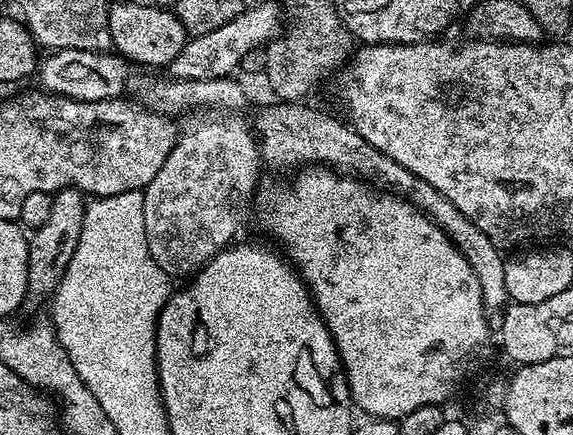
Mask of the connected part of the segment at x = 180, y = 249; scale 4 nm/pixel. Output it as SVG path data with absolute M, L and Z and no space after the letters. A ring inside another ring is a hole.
M165 79L148 85L143 90L141 99L154 111L161 112L167 117L175 118L174 116L180 115L181 112L190 112L190 117L186 120L186 129L184 127L181 129L164 166L160 166L156 178L152 178L152 182L146 185L142 192L144 230L148 238L148 250L160 266L160 270L164 270L171 278L177 276L190 278L201 270L202 265L208 263L211 256L222 251L237 237L234 235L238 232L238 223L241 222L246 207L252 204L251 197L259 187L257 186L259 141L248 116L246 120L245 114L242 113L246 108L246 92L237 84L237 79Z

